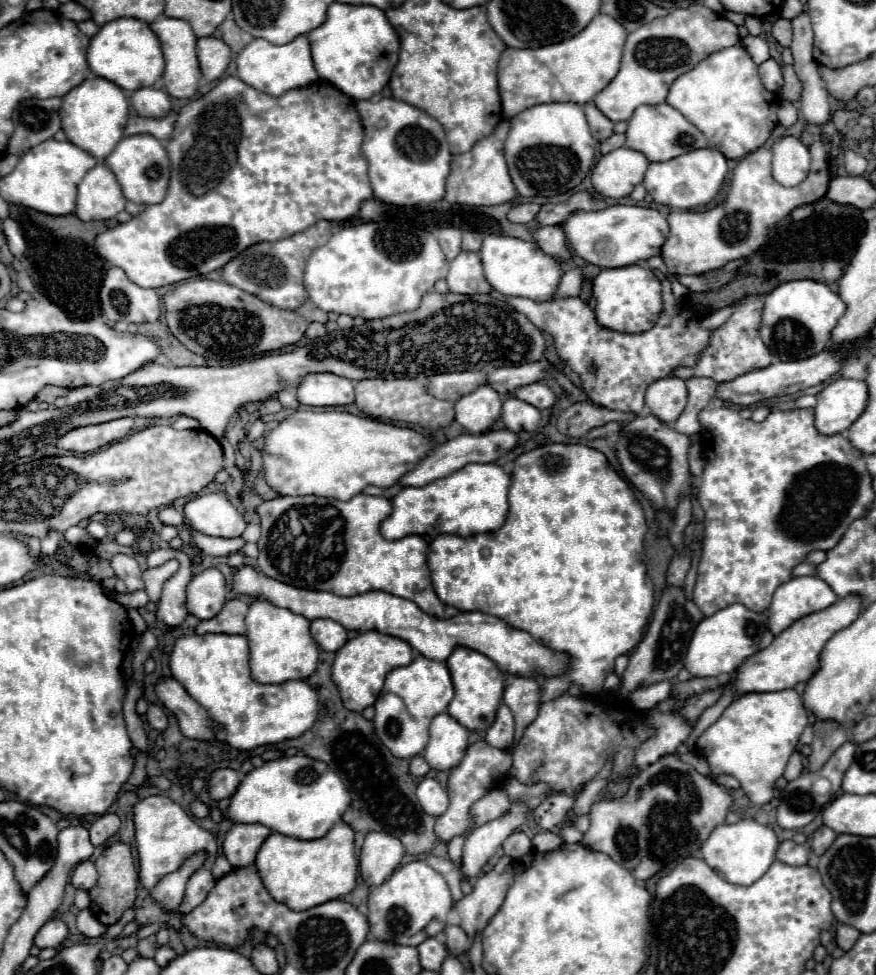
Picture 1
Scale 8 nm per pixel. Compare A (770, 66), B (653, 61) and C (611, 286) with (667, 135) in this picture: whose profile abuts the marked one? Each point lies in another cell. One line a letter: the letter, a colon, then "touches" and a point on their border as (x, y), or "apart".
A: apart
B: touches (643, 105)
C: apart

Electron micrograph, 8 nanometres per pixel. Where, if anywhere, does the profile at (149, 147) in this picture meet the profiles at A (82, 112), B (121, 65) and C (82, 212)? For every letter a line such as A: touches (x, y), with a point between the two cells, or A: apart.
A: touches (113, 149)
B: apart
C: touches (116, 180)

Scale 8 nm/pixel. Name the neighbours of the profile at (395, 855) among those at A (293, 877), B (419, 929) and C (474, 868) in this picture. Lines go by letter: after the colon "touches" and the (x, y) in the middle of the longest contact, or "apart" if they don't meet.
A: touches (358, 864)
B: touches (389, 877)
C: apart

